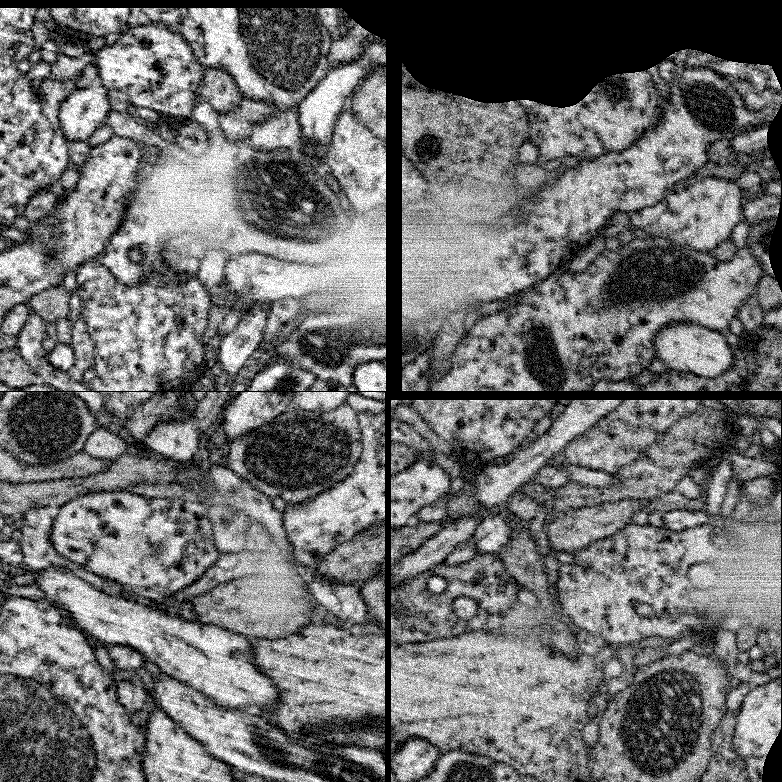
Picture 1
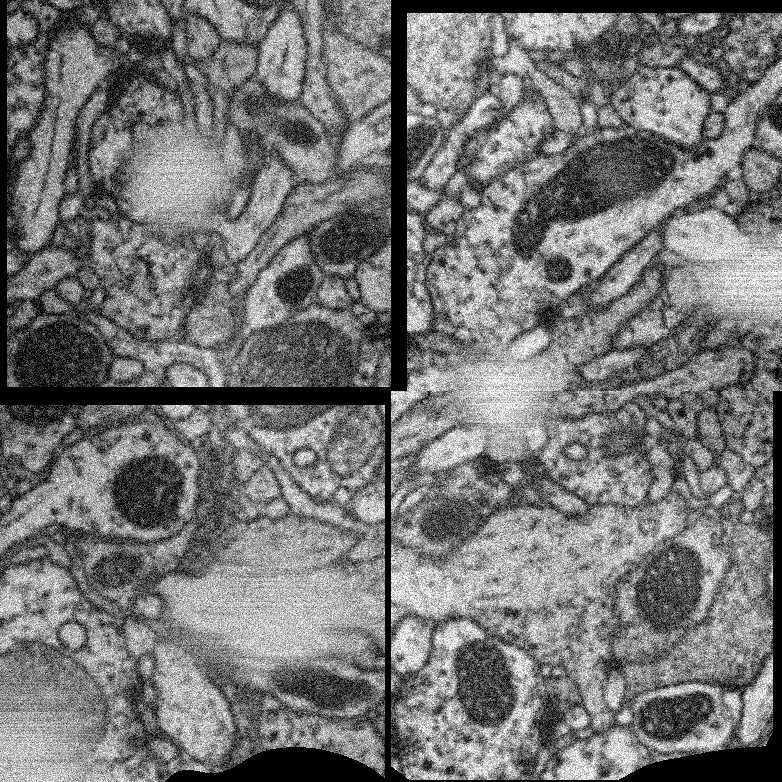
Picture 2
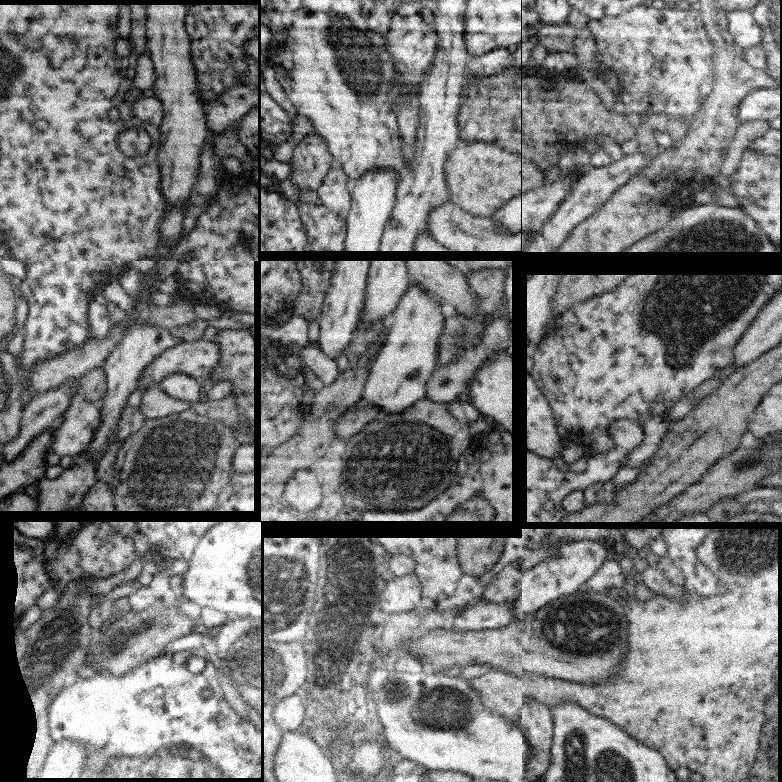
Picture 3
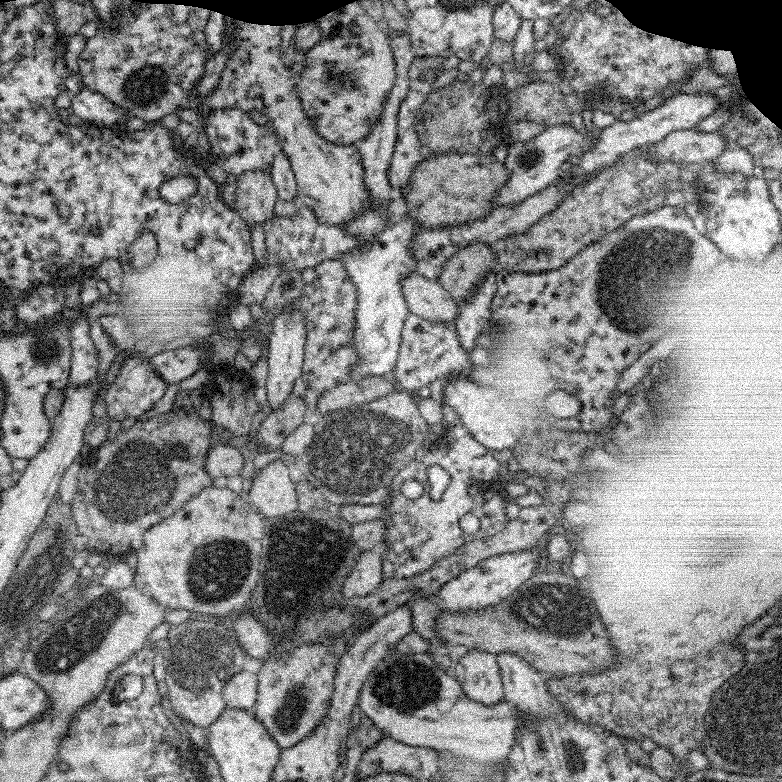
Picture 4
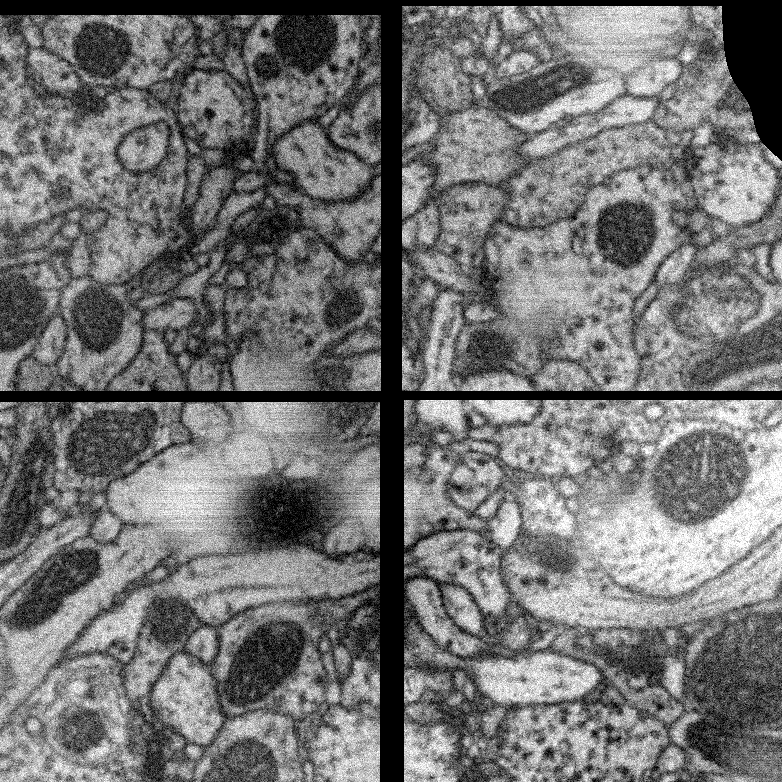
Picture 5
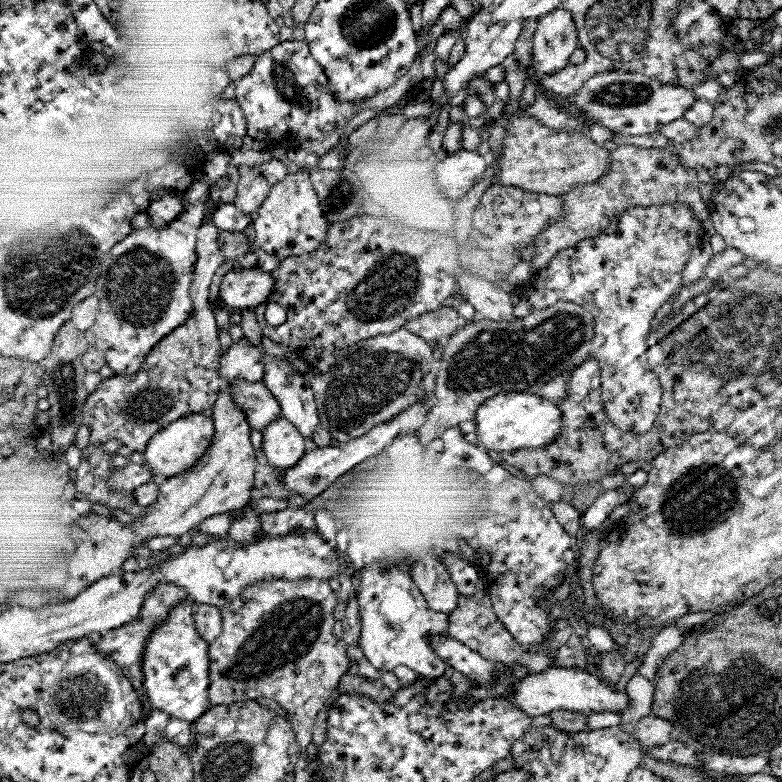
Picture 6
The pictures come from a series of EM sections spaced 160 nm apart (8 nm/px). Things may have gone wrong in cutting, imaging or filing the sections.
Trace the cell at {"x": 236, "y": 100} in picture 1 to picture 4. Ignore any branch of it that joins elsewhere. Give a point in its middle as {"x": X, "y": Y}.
{"x": 256, "y": 195}

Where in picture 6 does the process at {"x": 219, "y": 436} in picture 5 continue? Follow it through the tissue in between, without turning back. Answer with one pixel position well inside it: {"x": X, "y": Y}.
{"x": 253, "y": 398}

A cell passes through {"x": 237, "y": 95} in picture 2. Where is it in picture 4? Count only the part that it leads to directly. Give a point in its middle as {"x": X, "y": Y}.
{"x": 426, "y": 298}

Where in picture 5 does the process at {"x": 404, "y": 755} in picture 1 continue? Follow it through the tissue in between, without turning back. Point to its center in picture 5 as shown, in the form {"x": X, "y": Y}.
{"x": 460, "y": 605}

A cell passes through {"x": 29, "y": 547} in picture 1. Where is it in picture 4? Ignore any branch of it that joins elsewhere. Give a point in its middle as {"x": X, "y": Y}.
{"x": 133, "y": 481}

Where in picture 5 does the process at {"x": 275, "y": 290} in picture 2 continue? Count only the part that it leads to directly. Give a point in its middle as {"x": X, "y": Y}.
{"x": 351, "y": 226}

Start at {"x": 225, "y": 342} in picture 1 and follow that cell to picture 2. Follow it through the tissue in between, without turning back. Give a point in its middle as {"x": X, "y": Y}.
{"x": 273, "y": 181}

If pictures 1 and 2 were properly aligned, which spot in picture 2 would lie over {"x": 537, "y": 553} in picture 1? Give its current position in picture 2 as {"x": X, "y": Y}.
{"x": 525, "y": 440}

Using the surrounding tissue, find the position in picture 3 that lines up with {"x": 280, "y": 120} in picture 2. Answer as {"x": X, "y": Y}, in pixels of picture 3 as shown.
{"x": 388, "y": 217}

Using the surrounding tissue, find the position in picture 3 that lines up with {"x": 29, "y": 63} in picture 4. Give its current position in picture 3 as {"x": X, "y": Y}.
{"x": 85, "y": 66}

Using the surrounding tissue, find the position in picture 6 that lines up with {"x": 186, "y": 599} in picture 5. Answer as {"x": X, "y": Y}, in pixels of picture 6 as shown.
{"x": 197, "y": 577}

